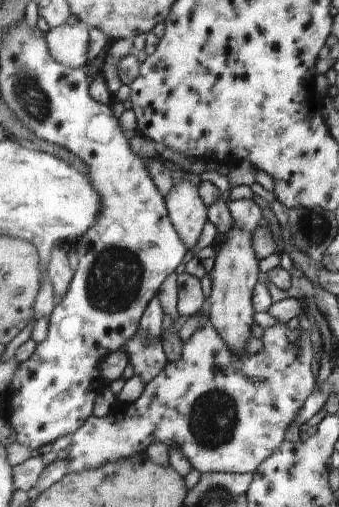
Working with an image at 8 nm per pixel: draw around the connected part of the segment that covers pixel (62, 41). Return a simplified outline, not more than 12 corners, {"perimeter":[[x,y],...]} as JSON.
{"perimeter":[[81,25],[48,29],[51,53],[88,68],[91,33]]}

